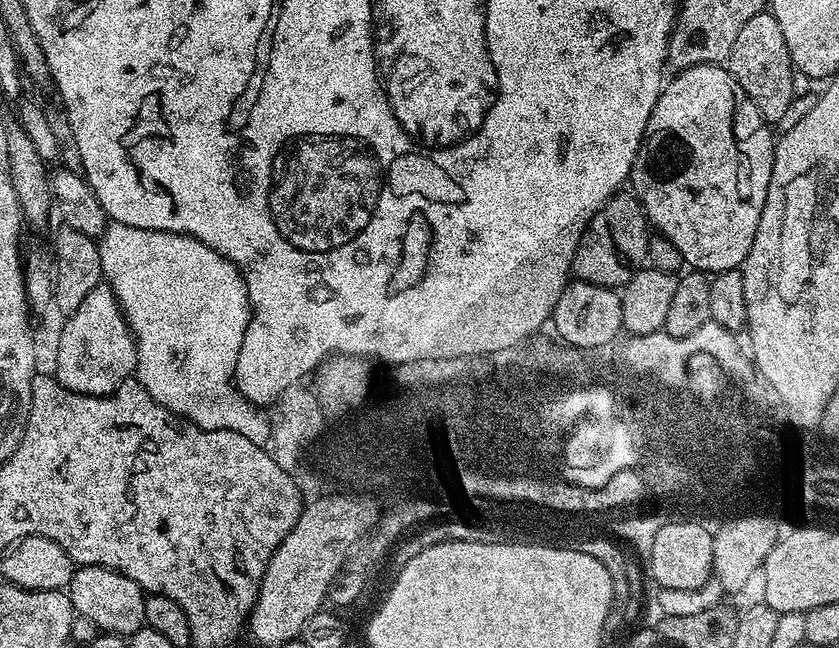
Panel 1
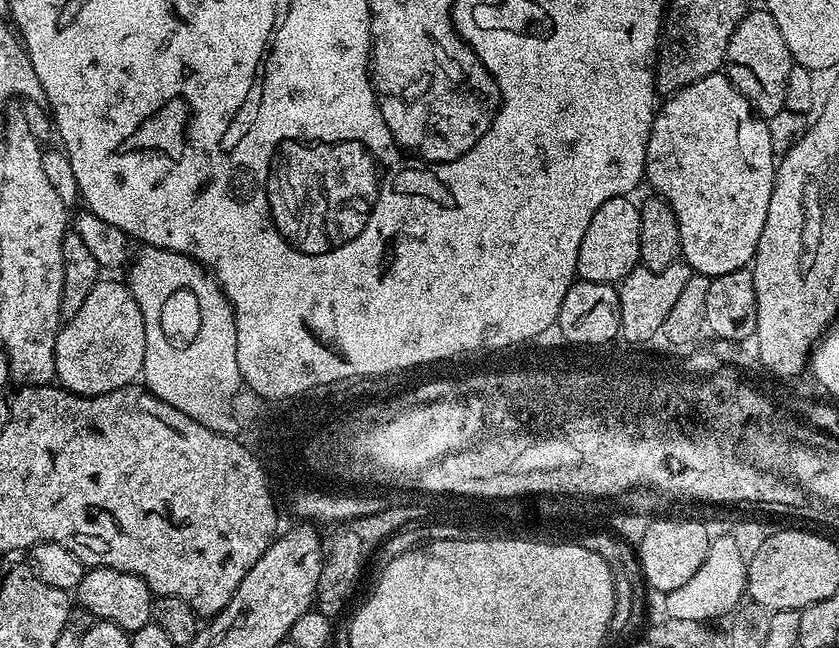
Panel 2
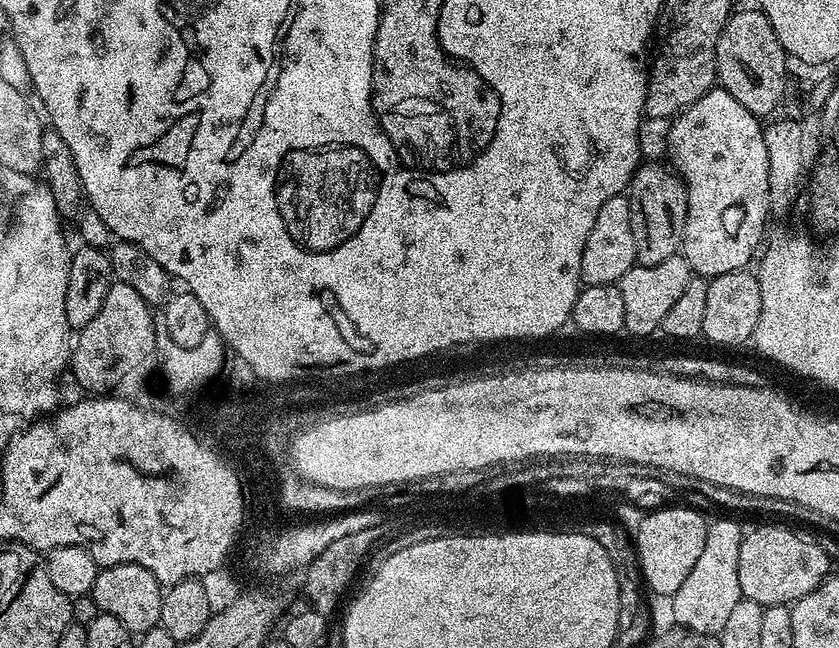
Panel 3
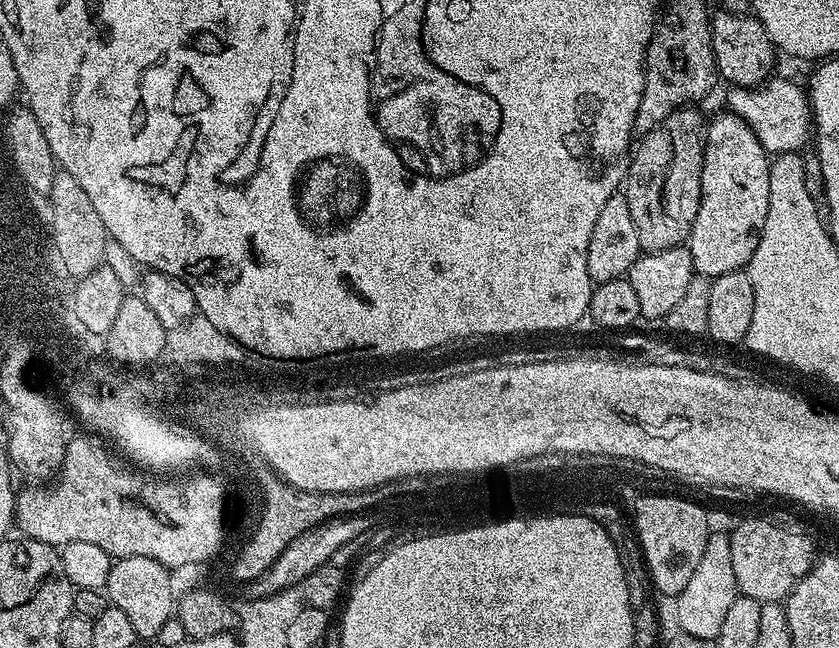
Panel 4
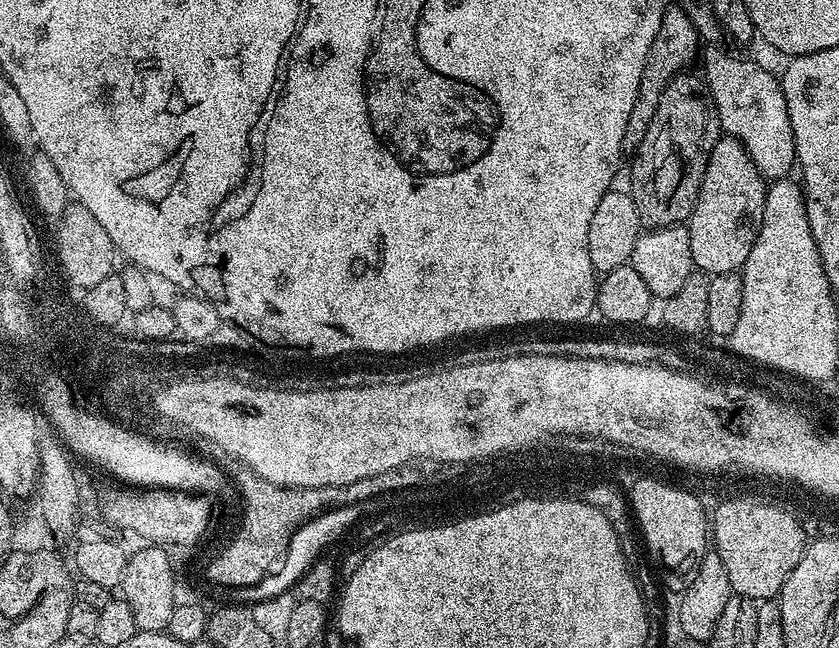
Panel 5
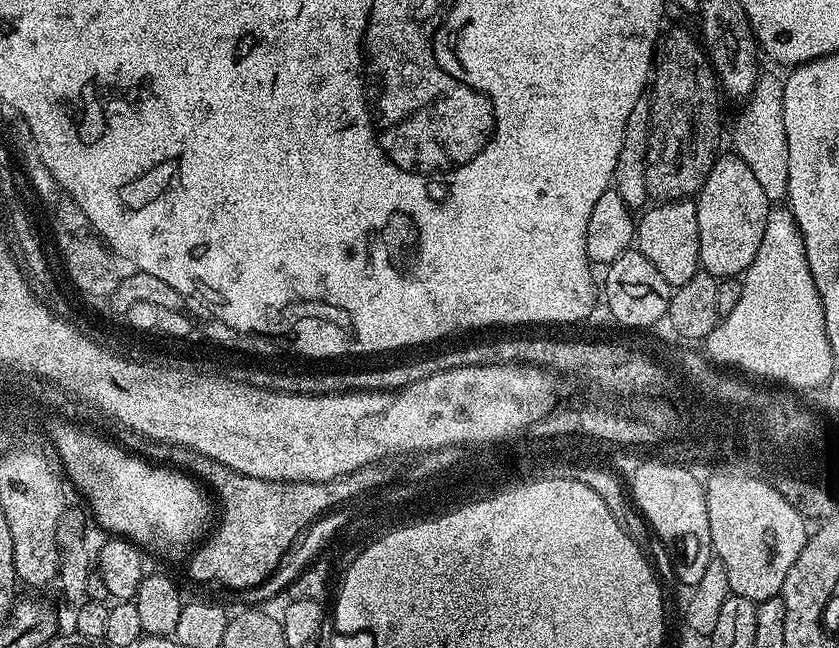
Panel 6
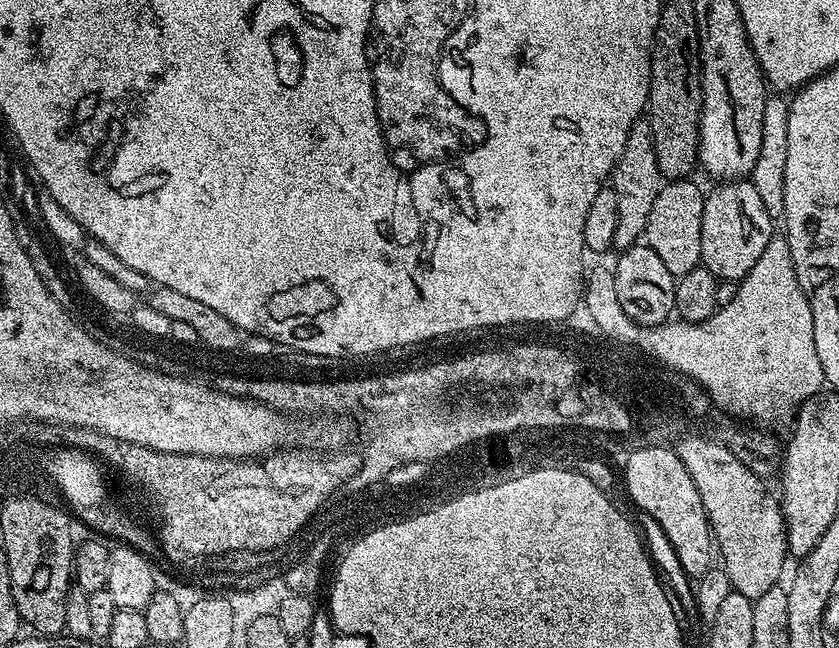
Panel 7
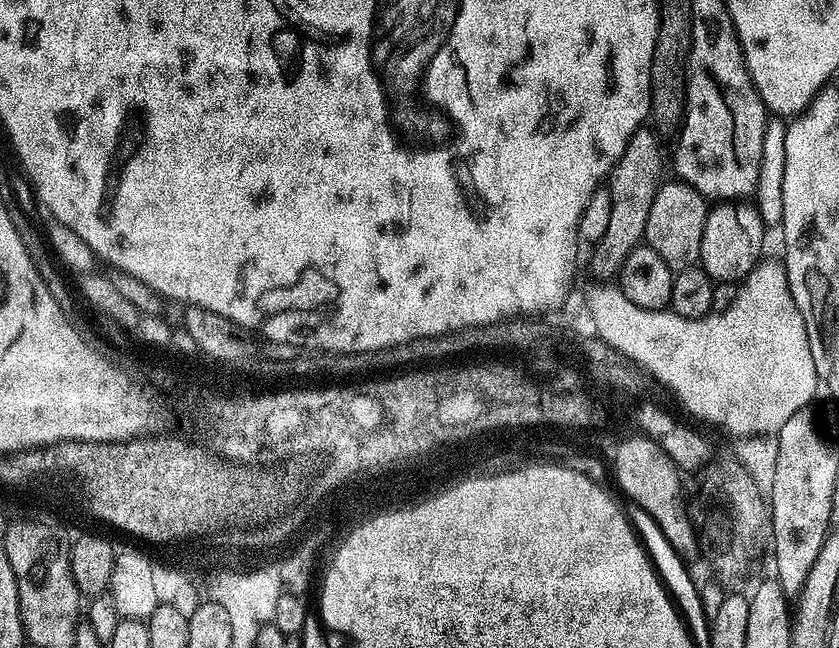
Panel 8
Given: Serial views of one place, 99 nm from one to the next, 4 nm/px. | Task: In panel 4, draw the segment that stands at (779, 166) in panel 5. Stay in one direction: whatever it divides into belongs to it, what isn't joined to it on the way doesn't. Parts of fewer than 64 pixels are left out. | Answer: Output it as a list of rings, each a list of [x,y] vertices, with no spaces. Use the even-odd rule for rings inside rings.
[[[769,78],[757,88],[729,87],[727,111],[742,117],[746,126],[754,130],[754,138],[762,142],[765,152],[777,154],[801,151],[804,143],[809,143],[810,129],[813,127],[812,110],[808,107],[808,93],[792,80]]]

